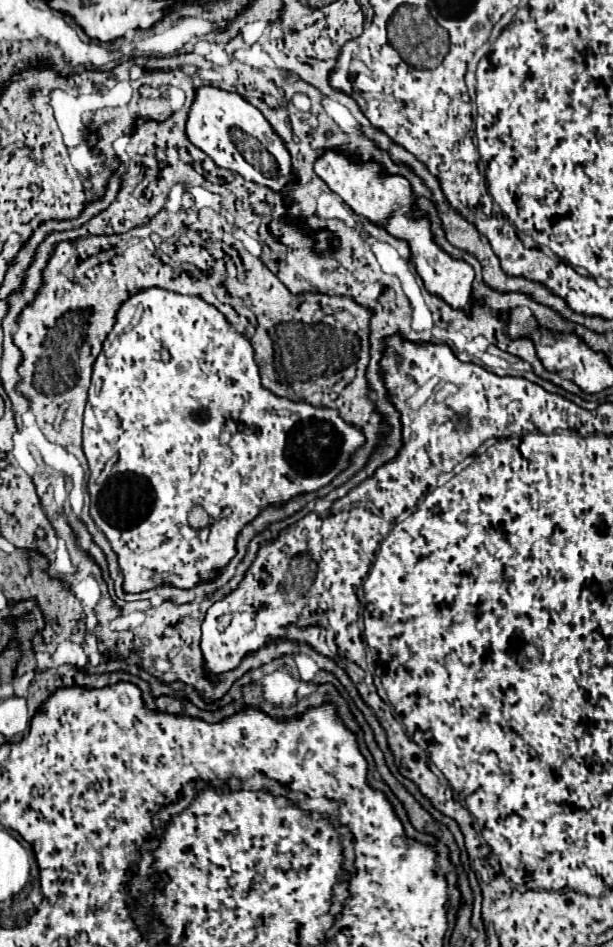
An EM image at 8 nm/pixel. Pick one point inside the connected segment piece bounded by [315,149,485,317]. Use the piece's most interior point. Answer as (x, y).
(386, 200)

